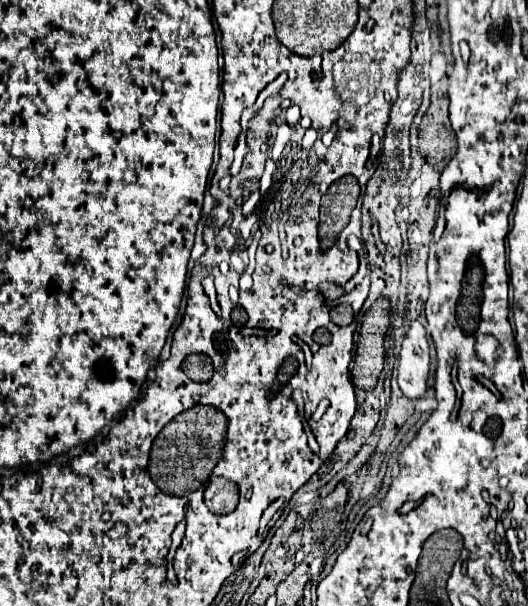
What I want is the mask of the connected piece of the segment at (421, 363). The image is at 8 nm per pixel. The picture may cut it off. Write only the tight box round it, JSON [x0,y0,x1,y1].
[398,321,430,399]

